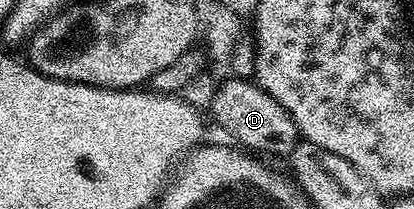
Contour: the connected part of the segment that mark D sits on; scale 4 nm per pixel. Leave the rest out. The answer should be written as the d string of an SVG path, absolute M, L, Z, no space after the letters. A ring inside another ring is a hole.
M234 76L228 79L228 82L223 82L216 88L215 95L211 98L211 114L220 128L233 138L232 141L248 151L288 155L299 137L296 125L285 108L254 81Z

